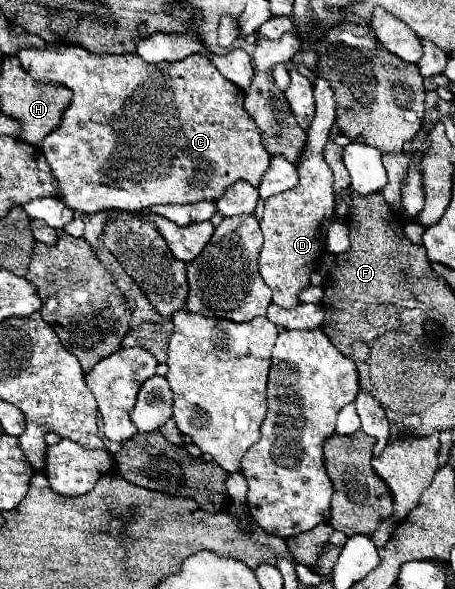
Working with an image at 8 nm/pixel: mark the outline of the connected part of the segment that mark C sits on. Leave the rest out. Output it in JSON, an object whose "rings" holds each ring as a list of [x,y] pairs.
{"rings":[[[66,46],[62,50],[24,48],[18,58],[35,80],[64,84],[74,92],[70,108],[64,110],[62,124],[42,144],[42,152],[60,188],[60,198],[72,210],[86,214],[114,208],[140,212],[152,204],[218,200],[238,180],[258,186],[262,172],[270,164],[262,132],[250,114],[244,112],[244,92],[226,80],[206,56],[192,54],[180,62],[148,64],[130,52],[92,54],[82,46]]]}

